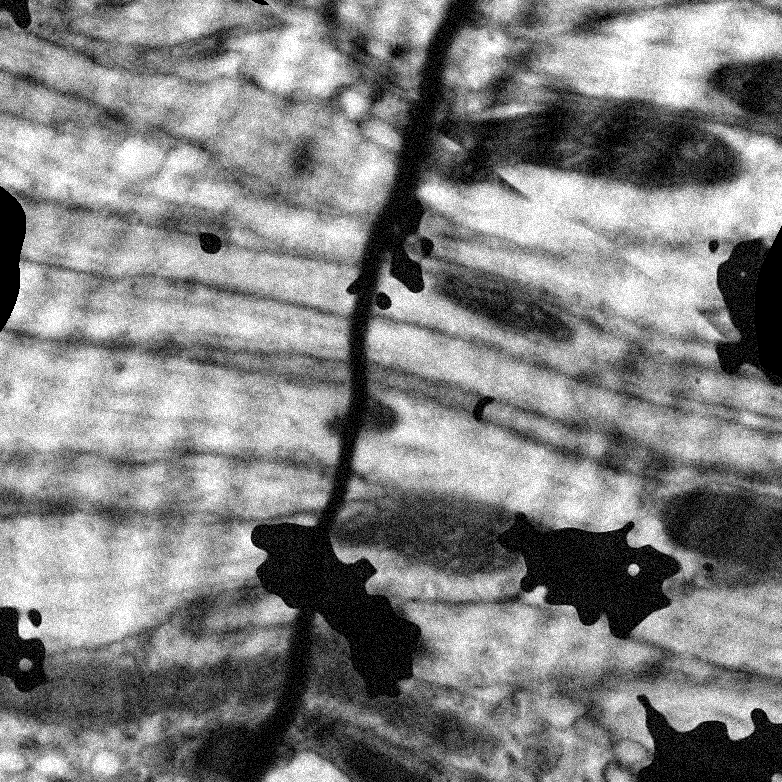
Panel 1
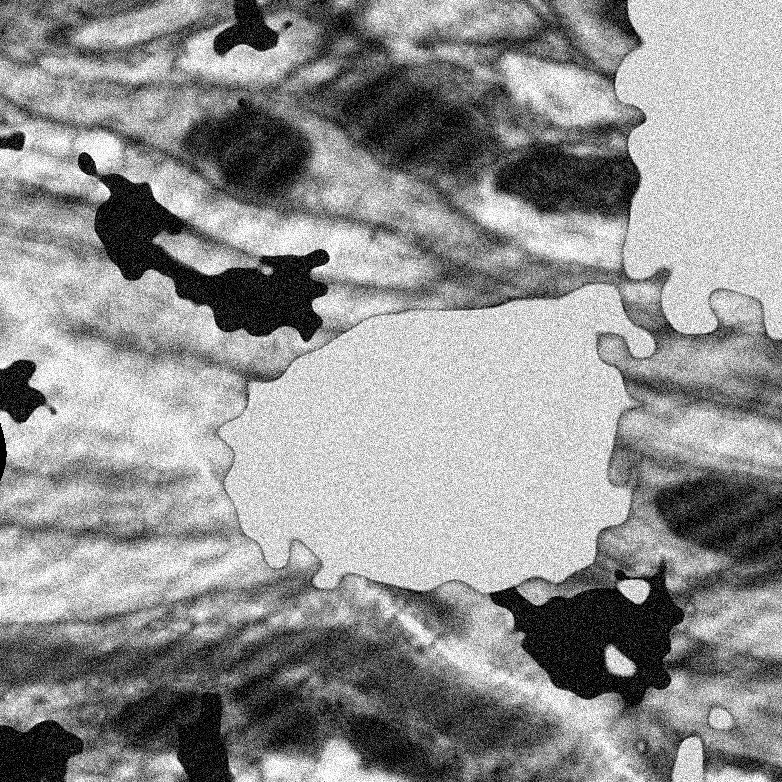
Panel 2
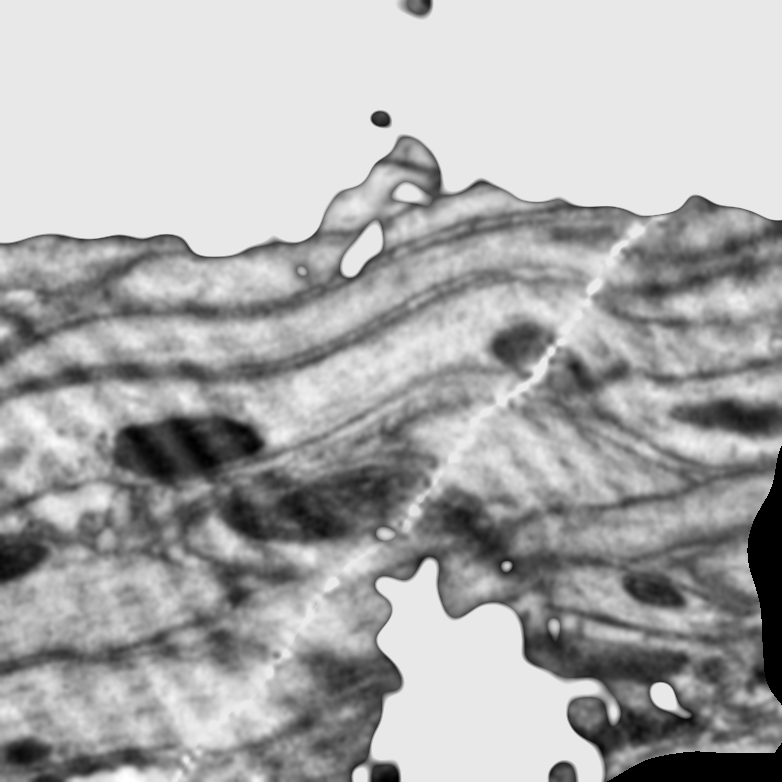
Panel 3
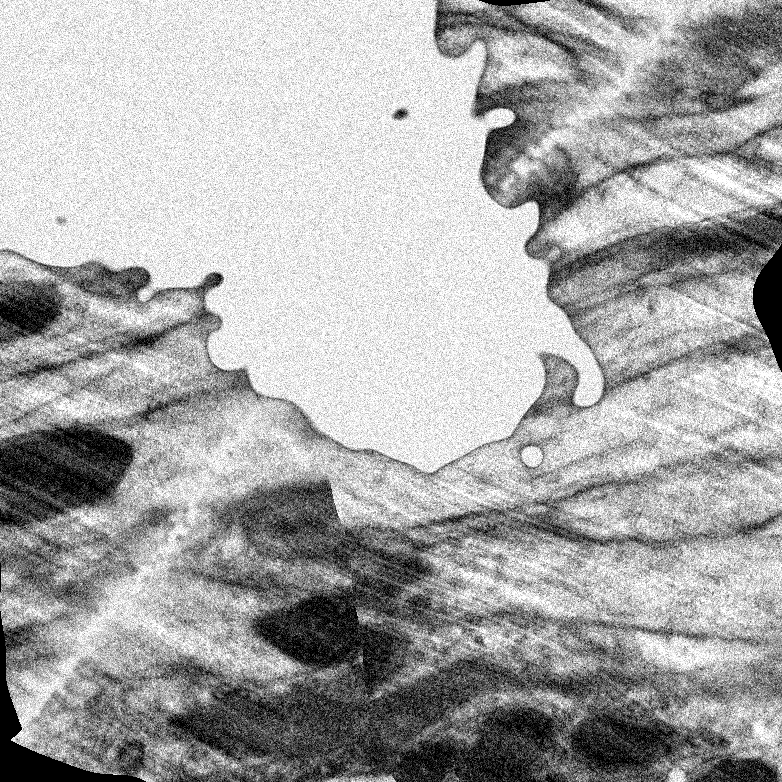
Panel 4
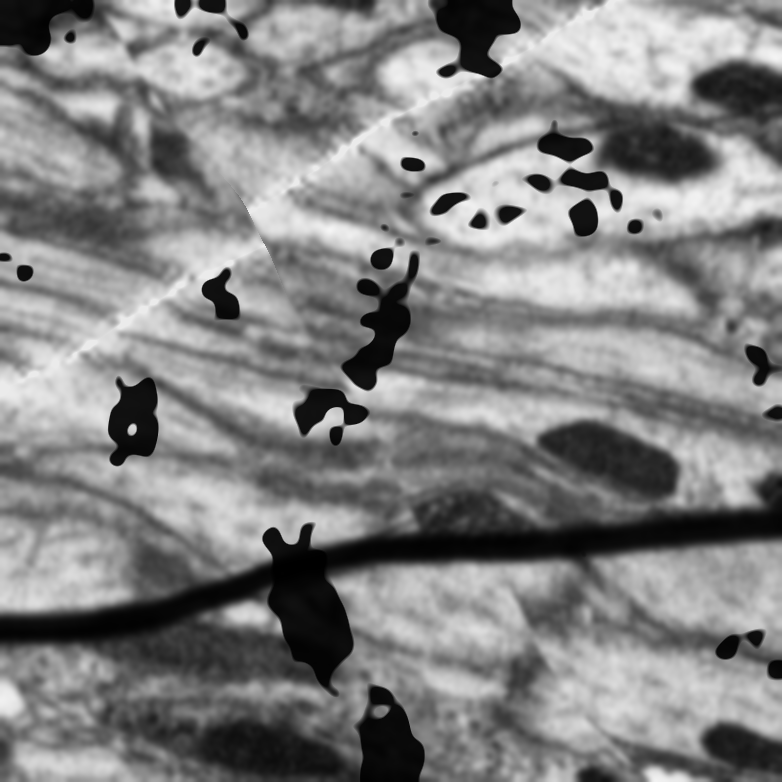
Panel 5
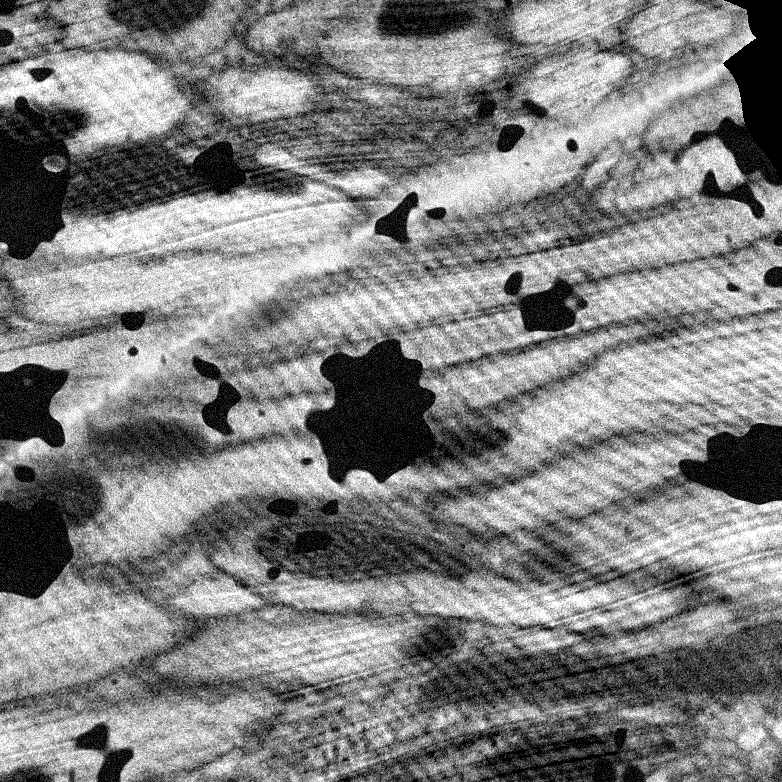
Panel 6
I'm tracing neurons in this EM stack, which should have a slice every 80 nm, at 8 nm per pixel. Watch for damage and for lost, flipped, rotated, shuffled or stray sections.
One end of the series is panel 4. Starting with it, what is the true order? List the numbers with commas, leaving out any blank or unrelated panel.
4, 2, 1, 6, 5, 3

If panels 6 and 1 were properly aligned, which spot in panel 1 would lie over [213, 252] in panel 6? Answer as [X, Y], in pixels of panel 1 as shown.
[549, 246]

